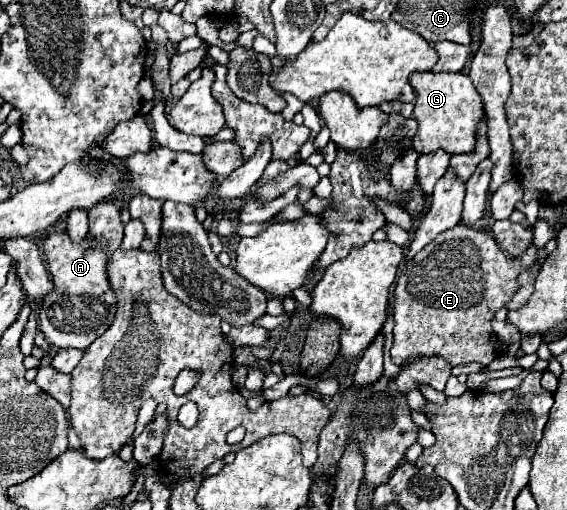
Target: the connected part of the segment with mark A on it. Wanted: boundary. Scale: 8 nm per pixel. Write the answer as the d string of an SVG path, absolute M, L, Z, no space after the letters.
M51 232L41 250L53 280L53 292L41 300L39 330L57 348L85 350L113 324L117 312L117 298L107 276L109 250L105 244L95 244L91 234L87 234L85 242L75 244L67 232Z

